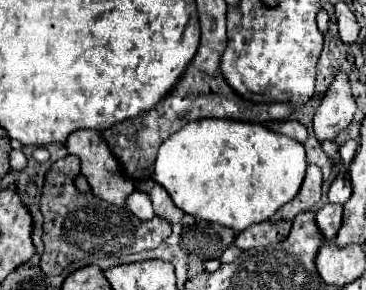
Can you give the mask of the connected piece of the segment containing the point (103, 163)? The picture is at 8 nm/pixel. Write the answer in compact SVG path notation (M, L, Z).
M82 129L78 133L72 133L66 141L66 149L70 155L80 157L82 161L82 175L86 175L92 193L104 201L110 201L114 205L124 207L126 205L126 197L134 191L134 181L130 177L126 177L126 173L122 173L122 167L118 165L118 161L114 161L110 147L106 145L106 141L102 139L102 135L98 131L88 131Z

